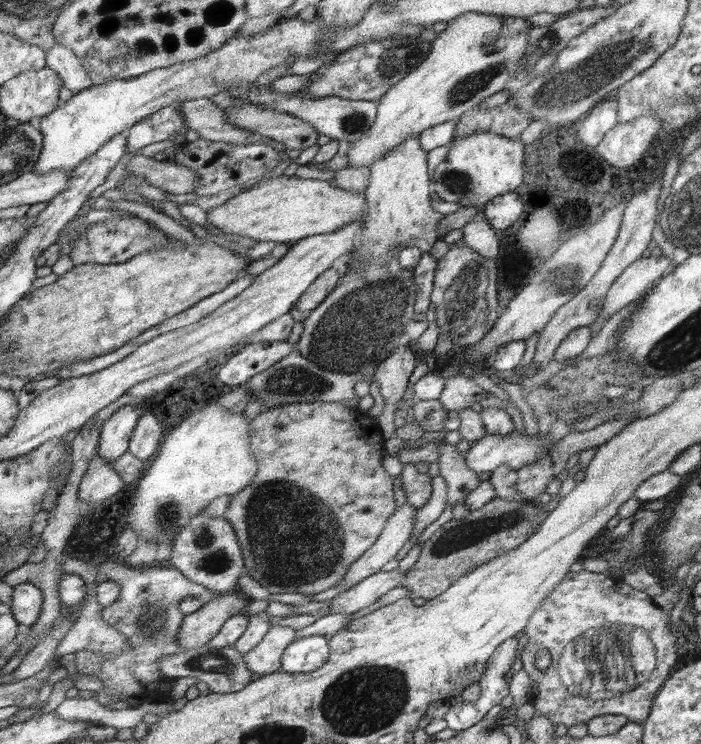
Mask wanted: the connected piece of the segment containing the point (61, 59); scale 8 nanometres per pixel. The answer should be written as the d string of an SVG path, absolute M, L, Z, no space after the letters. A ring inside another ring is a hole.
M57 42L45 52L47 67L61 76L62 84L70 90L86 89L93 86L93 80L88 74L81 60L64 44Z

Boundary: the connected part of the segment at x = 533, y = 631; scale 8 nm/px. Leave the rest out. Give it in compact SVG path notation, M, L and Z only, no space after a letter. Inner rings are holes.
M582 569L580 572L570 571L554 589L553 597L544 599L544 602L538 605L538 610L534 611L533 618L529 620L529 624L524 630L528 635L528 643L524 646L520 654L520 660L522 660L523 670L528 673L532 685L534 685L535 692L534 698L532 698L534 699L534 702L532 702L534 710L548 717L554 726L563 723L566 728L574 724L589 722L590 719L596 719L597 716L602 715L622 715L628 717L628 720L632 722L645 722L645 720L649 718L648 712L650 712L650 706L652 706L652 700L655 699L654 696L656 696L656 692L661 690L660 686L666 684L671 678L670 672L672 672L672 668L674 668L676 662L678 662L678 644L676 644L678 638L672 634L668 622L670 622L670 616L668 616L664 610L660 610L660 608L652 602L652 598L650 598L649 593L646 591L640 591L640 589L630 587L625 581L610 577L605 572L590 572L585 569ZM543 648L550 651L552 662L548 669L541 672L535 666L535 658L536 652Z

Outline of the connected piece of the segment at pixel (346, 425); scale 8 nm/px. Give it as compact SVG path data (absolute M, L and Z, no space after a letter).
M310 402L310 403L290 403L274 406L268 412L264 412L254 418L251 424L251 453L257 458L257 468L259 468L254 480L245 490L232 495L232 500L224 519L228 519L235 533L239 538L242 552L245 553L246 574L260 582L270 593L284 594L284 592L300 592L300 594L318 594L328 588L335 587L342 578L349 572L349 568L356 560L360 559L381 537L385 529L385 524L396 510L396 500L394 500L394 480L383 468L382 461L382 436L378 432L374 418L363 414L358 410L346 408L342 402Z

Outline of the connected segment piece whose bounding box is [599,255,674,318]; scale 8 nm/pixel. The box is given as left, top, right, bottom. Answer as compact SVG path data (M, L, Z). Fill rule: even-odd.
M661 255L659 257L640 257L636 262L628 265L608 289L599 318L611 317L621 308L638 300L642 296L642 292L648 291L660 276L674 270L673 263L674 260Z

